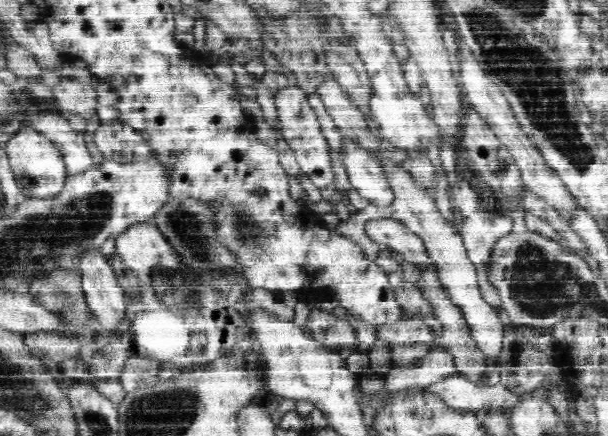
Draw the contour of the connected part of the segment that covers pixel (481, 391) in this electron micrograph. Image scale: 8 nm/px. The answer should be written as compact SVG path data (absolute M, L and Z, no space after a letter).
M447 376L445 380L417 391L431 394L457 410L478 411L484 405L493 408L506 406L509 409L517 402L517 395L511 394L501 383L493 386L477 385L463 376Z

